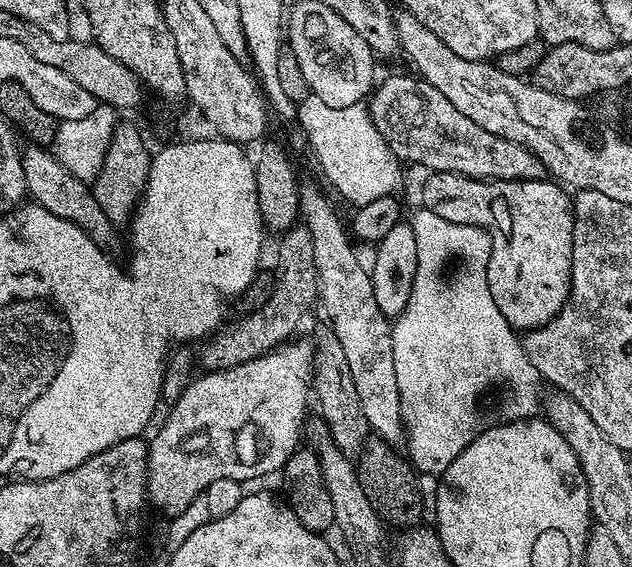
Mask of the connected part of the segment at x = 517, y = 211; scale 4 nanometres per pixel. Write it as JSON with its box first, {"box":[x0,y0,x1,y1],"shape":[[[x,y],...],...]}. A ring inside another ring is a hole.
{"box":[423,172,574,332],"shape":[[[432,172],[427,175],[424,182],[424,202],[423,209],[434,212],[434,216],[448,218],[451,220],[471,220],[475,225],[484,231],[487,237],[492,240],[492,251],[488,261],[488,283],[490,284],[490,296],[494,296],[494,304],[498,304],[498,312],[506,316],[506,320],[511,324],[513,330],[517,332],[527,332],[536,330],[539,326],[544,326],[550,320],[558,316],[558,312],[566,304],[568,293],[570,292],[570,280],[572,279],[572,241],[574,240],[574,216],[572,215],[572,198],[569,191],[555,180],[498,180],[493,182],[483,178],[467,178],[461,174],[442,174]]]}

